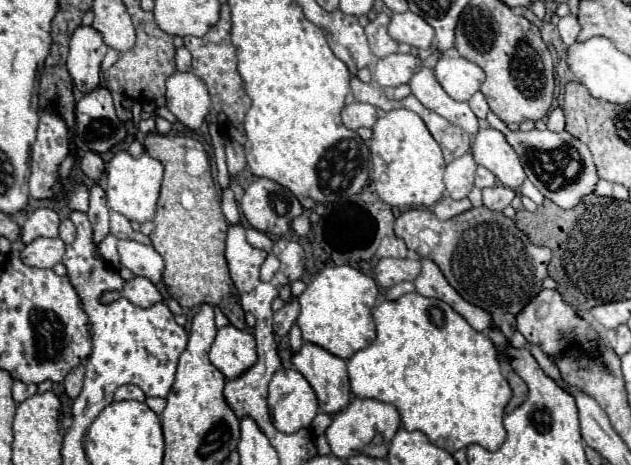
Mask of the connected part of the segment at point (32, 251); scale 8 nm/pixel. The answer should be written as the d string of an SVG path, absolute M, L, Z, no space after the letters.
M41 237L41 239L35 239L33 243L29 243L21 251L21 259L31 267L49 269L63 259L63 253L65 253L65 243L59 237L53 237L53 239Z

